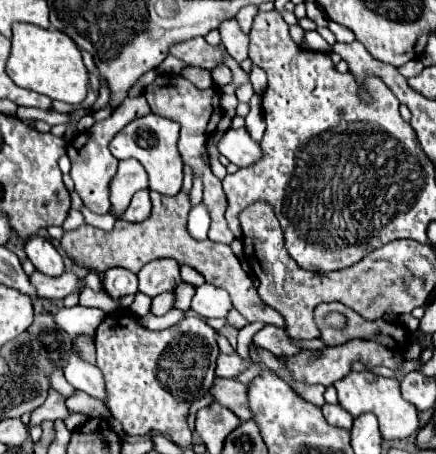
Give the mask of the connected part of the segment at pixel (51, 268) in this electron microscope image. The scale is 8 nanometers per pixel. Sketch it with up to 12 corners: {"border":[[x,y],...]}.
{"border":[[43,235],[25,245],[35,269],[59,277],[65,271],[63,257]]}

